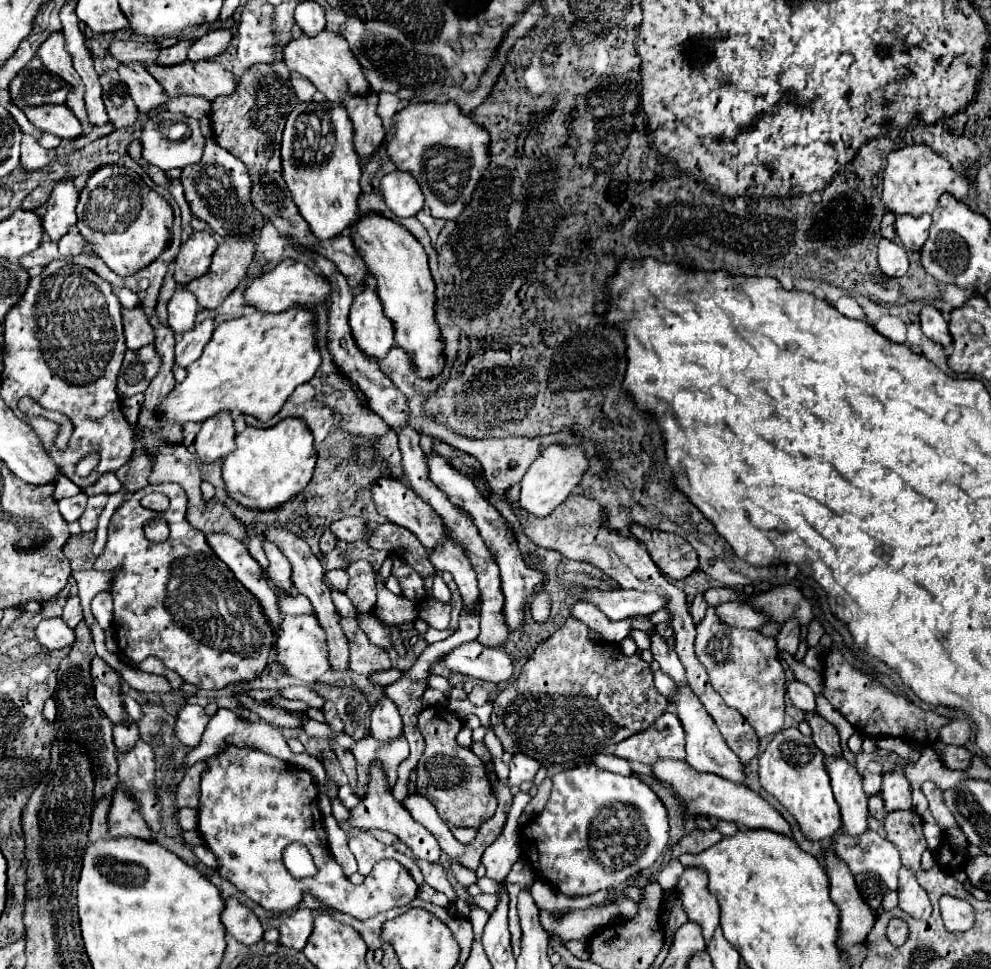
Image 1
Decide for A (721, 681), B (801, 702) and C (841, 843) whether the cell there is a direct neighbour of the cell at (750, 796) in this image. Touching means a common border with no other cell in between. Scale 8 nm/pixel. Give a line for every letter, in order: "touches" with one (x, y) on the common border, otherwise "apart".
A: apart
B: apart
C: apart

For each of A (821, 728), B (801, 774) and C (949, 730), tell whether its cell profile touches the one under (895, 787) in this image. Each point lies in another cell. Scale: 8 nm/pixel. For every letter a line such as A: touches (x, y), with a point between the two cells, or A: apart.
A: apart
B: apart
C: apart

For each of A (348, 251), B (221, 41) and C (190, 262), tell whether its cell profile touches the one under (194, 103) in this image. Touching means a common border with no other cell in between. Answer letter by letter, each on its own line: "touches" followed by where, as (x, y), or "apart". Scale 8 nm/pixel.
A: touches (211, 108)
B: apart
C: apart

